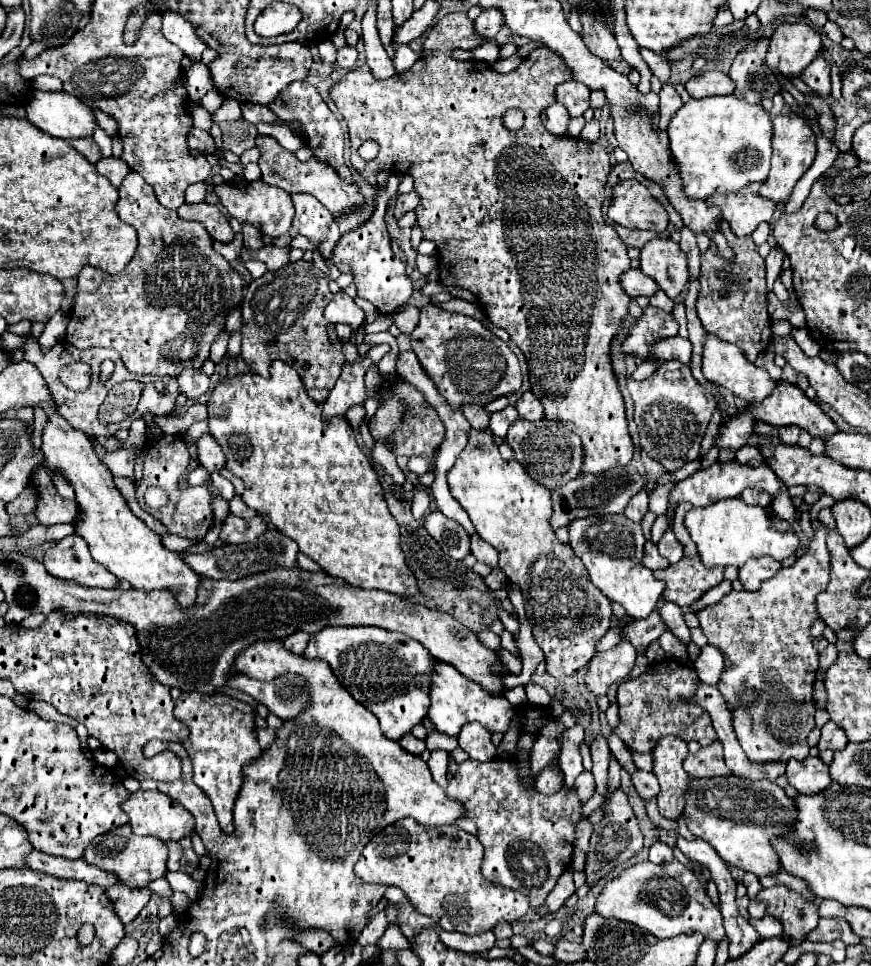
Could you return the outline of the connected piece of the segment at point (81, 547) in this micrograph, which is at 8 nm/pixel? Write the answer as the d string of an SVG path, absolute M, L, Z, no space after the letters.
M78 534L66 536L64 540L48 546L44 554L46 570L62 580L74 580L84 586L94 588L118 588L118 578L112 572L104 570L98 562L92 560L90 550Z

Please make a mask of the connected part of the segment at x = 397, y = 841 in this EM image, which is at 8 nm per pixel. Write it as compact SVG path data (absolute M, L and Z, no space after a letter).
M404 818L396 824L386 826L380 830L362 850L360 860L356 862L356 876L362 878L364 882L378 882L378 884L394 884L400 886L408 900L414 904L414 908L426 916L430 916L434 922L438 922L444 930L456 930L464 934L480 934L486 930L492 930L500 920L504 922L516 922L522 916L526 916L530 902L520 894L518 890L504 888L500 884L494 884L484 878L480 866L482 866L482 856L484 856L484 846L480 840L468 832L464 832L458 826L434 826L432 830L424 828L418 824L414 818Z

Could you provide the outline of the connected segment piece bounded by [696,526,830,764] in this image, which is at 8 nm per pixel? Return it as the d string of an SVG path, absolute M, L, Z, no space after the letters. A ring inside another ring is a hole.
M820 526L808 550L802 556L798 556L792 566L782 568L774 578L762 582L760 590L756 592L732 590L718 604L706 606L696 614L708 642L724 652L724 674L718 682L718 690L722 692L724 700L732 708L734 730L750 762L788 764L788 760L792 758L802 760L808 758L810 754L808 734L814 728L814 712L816 712L812 700L812 688L820 664L820 654L812 644L810 628L820 618L816 610L816 596L826 588L828 580L830 580L830 554L826 548L826 530L824 526ZM750 688L756 690L758 696L752 702L742 702L740 698L742 692Z

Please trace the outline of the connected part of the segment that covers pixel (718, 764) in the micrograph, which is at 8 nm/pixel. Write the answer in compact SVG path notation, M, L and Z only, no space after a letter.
M714 740L710 746L700 748L696 752L696 762L690 762L690 754L688 754L688 758L684 760L684 768L694 778L714 778L714 776L728 776L730 774L728 766L724 764L720 740Z

